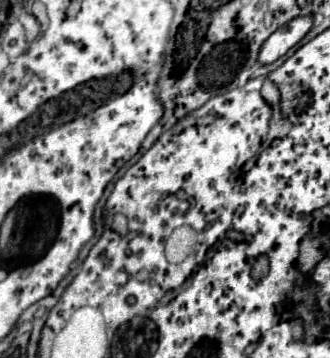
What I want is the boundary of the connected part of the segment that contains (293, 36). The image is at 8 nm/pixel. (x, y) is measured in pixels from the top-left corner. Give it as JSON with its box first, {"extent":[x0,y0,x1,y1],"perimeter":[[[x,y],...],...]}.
{"extent":[258,16,314,64],"perimeter":[[[298,16],[294,20],[290,20],[288,24],[284,24],[282,28],[278,28],[262,46],[262,52],[258,56],[258,60],[262,64],[270,64],[276,62],[278,58],[282,58],[292,46],[296,46],[312,28],[314,18],[312,16]]]}

